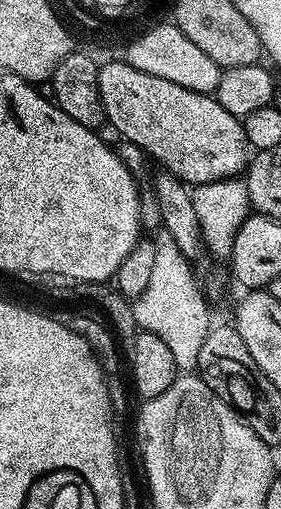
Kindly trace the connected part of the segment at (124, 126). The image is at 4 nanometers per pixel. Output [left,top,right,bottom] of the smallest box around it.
[98,60,248,187]

